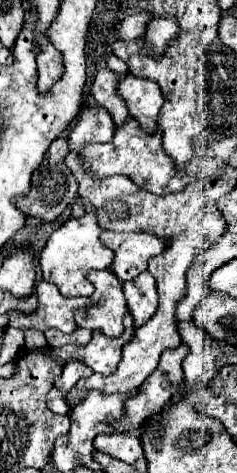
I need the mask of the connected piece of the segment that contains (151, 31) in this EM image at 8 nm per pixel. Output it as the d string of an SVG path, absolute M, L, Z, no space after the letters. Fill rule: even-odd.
M157 16L149 22L147 26L147 54L151 58L159 58L163 54L163 50L167 50L167 44L171 44L171 40L179 38L179 22L175 22L173 18L167 16Z

